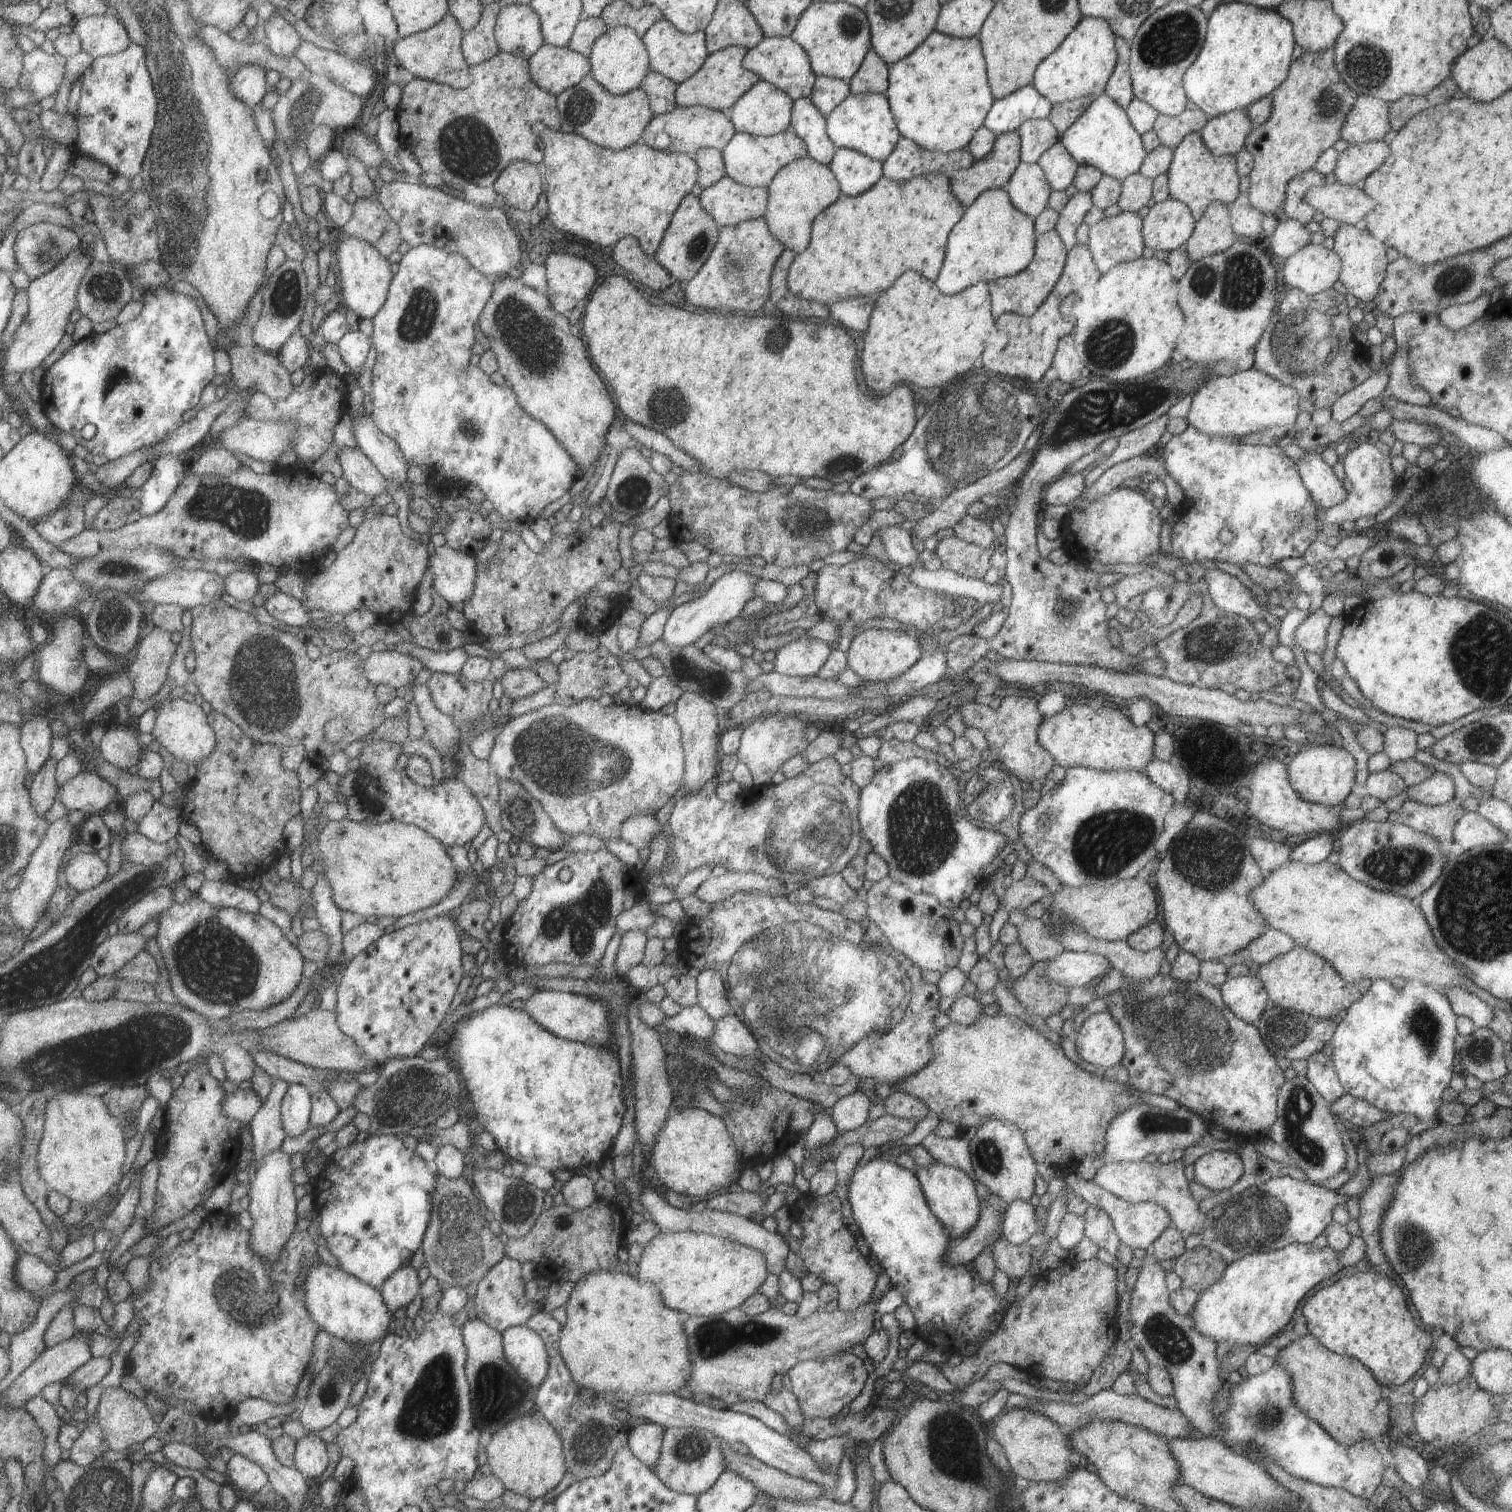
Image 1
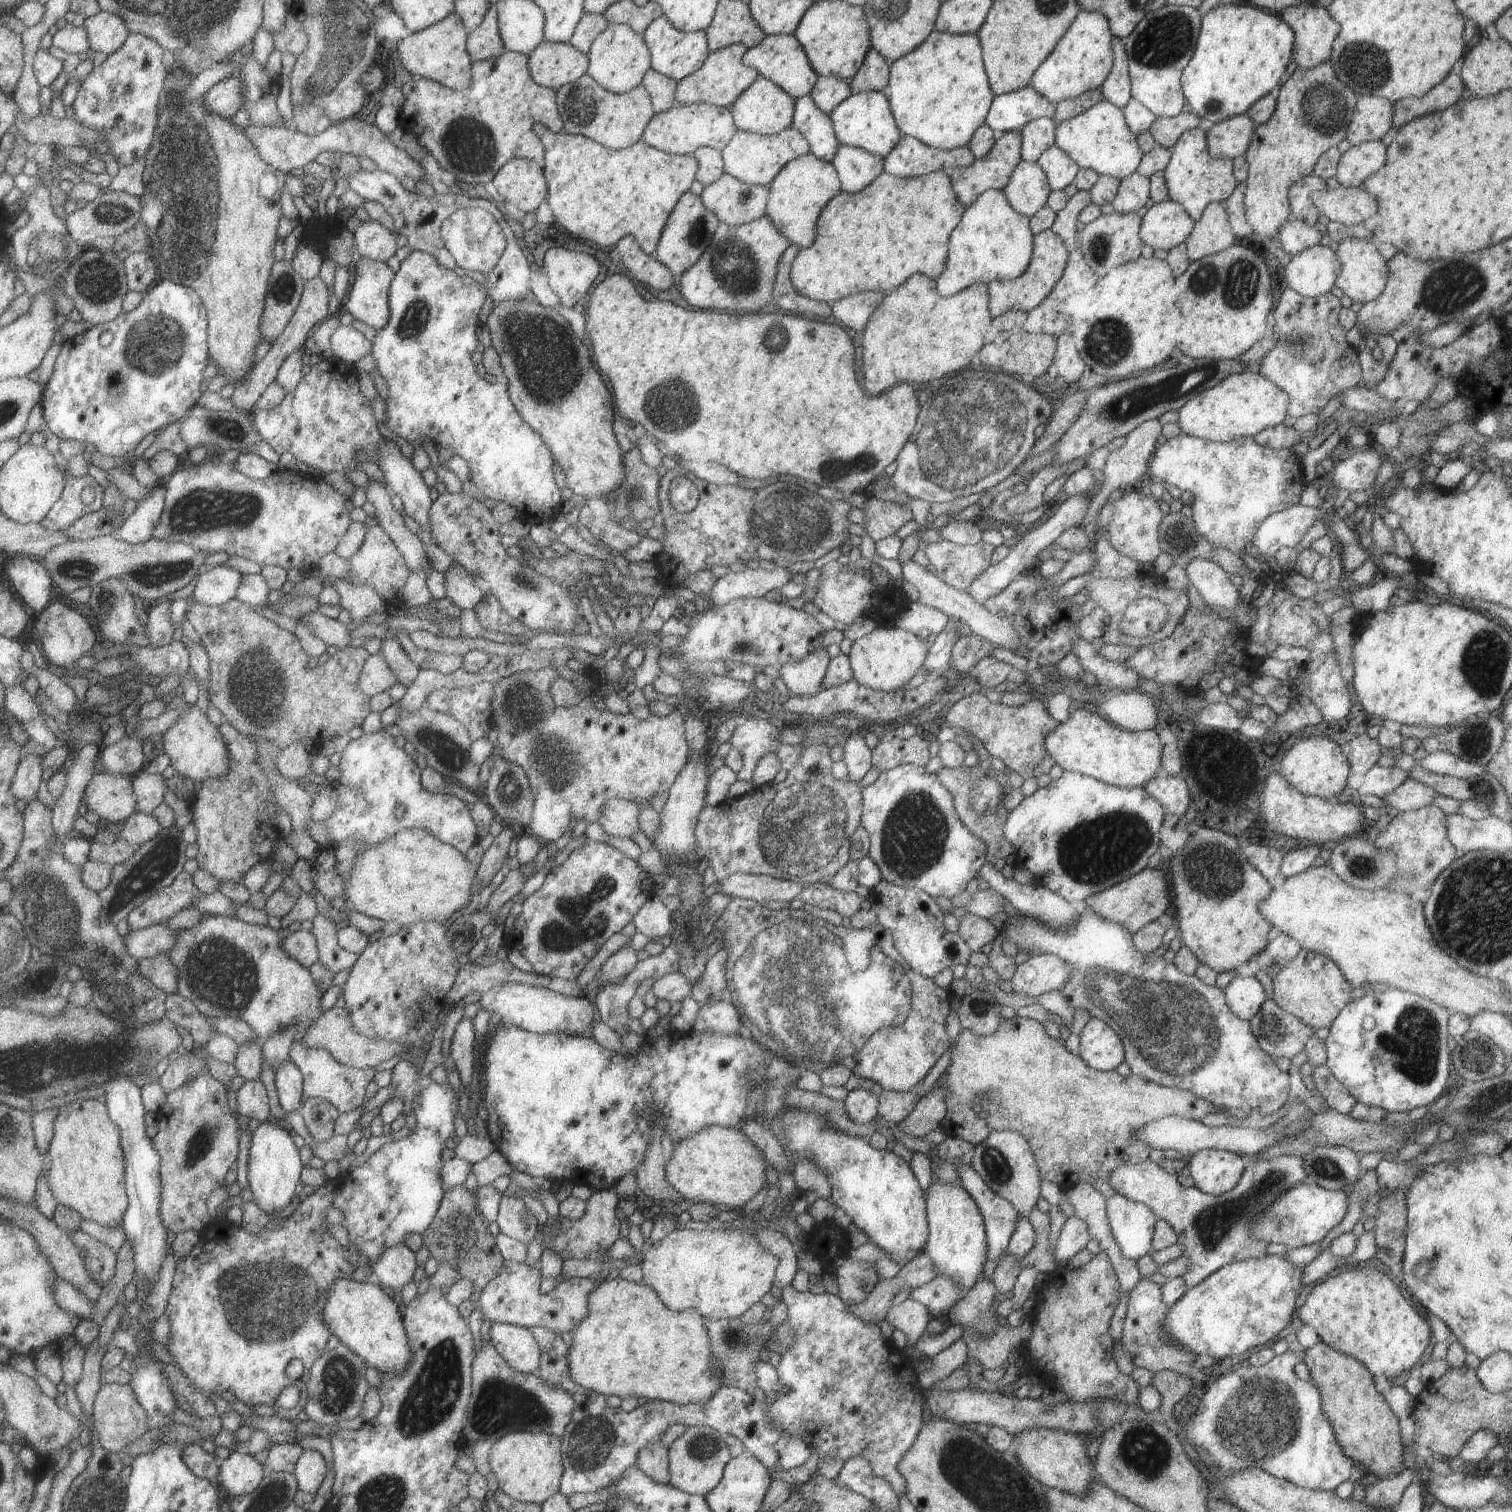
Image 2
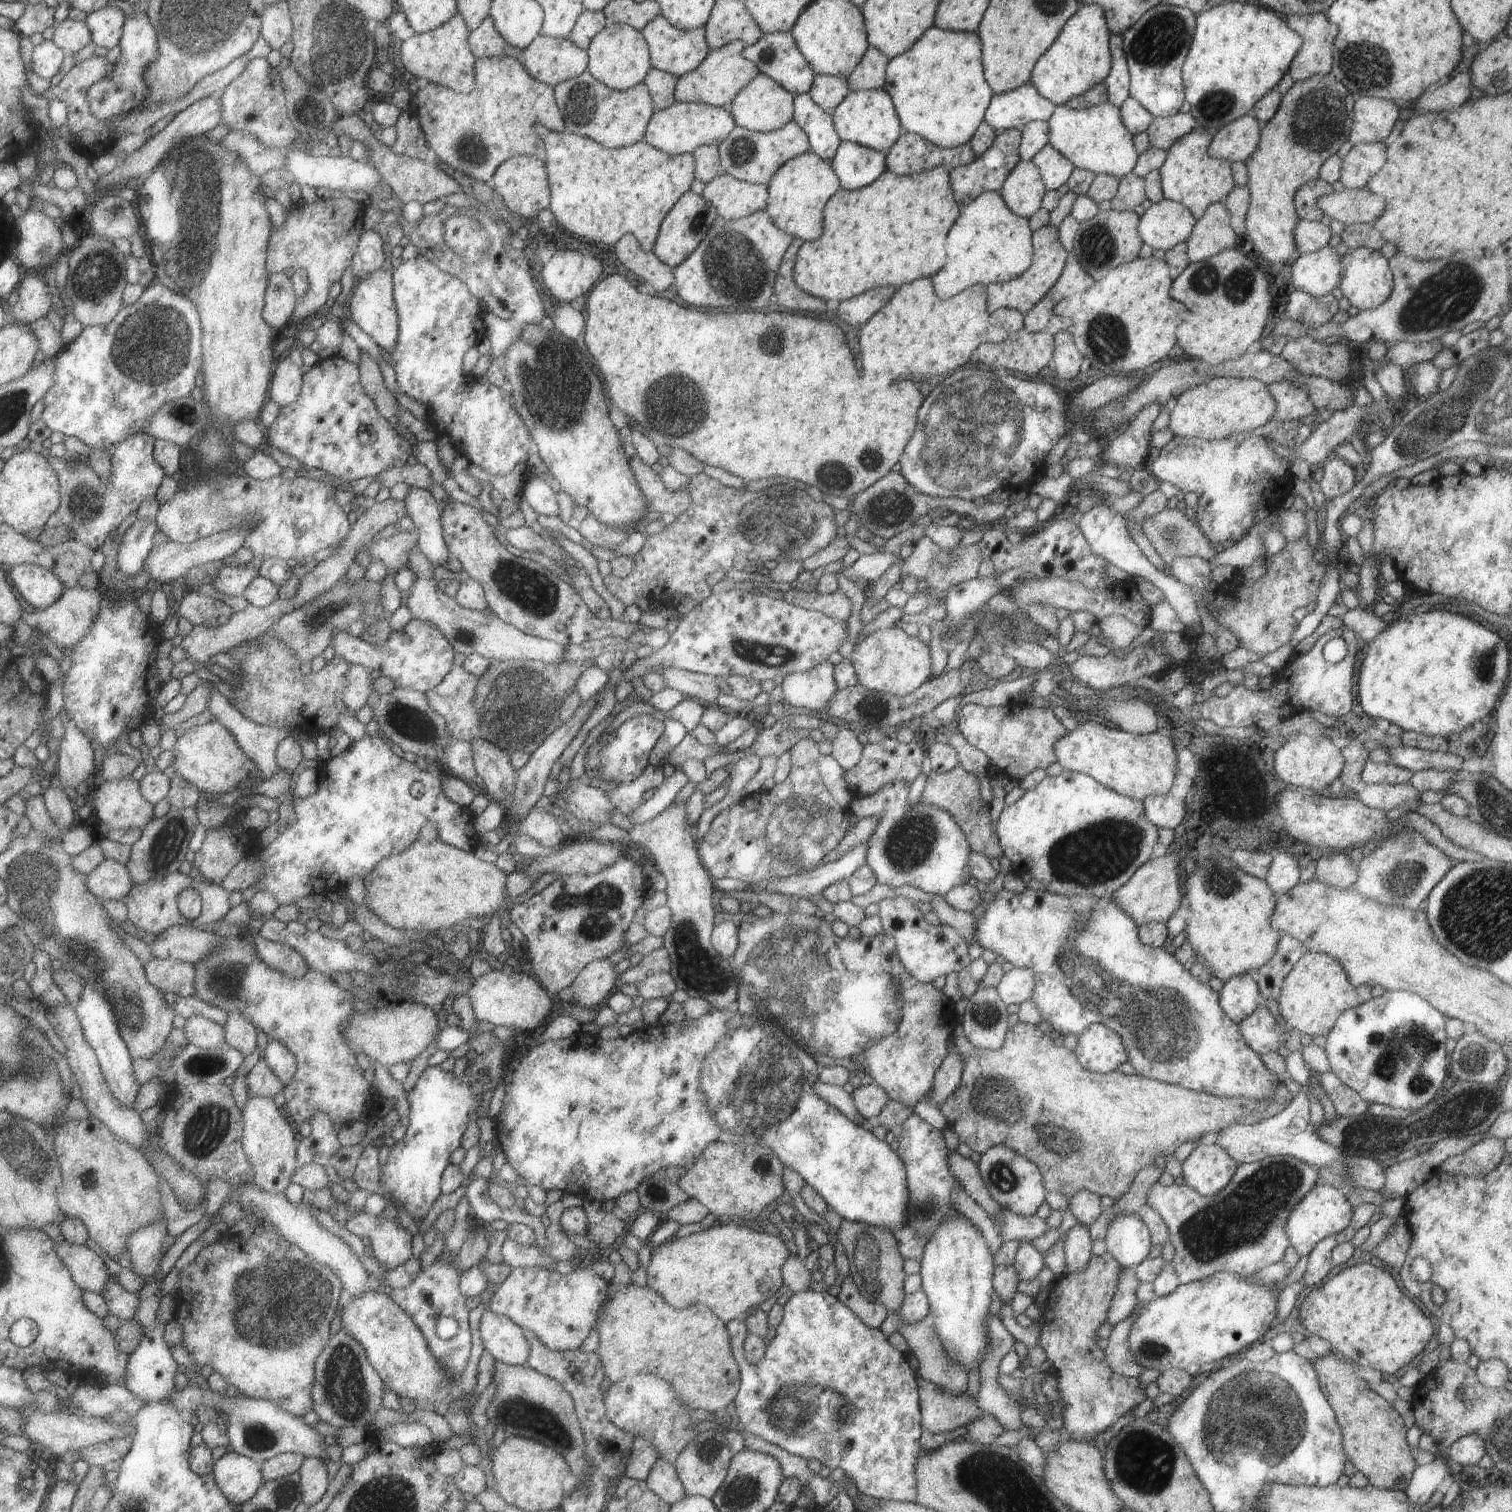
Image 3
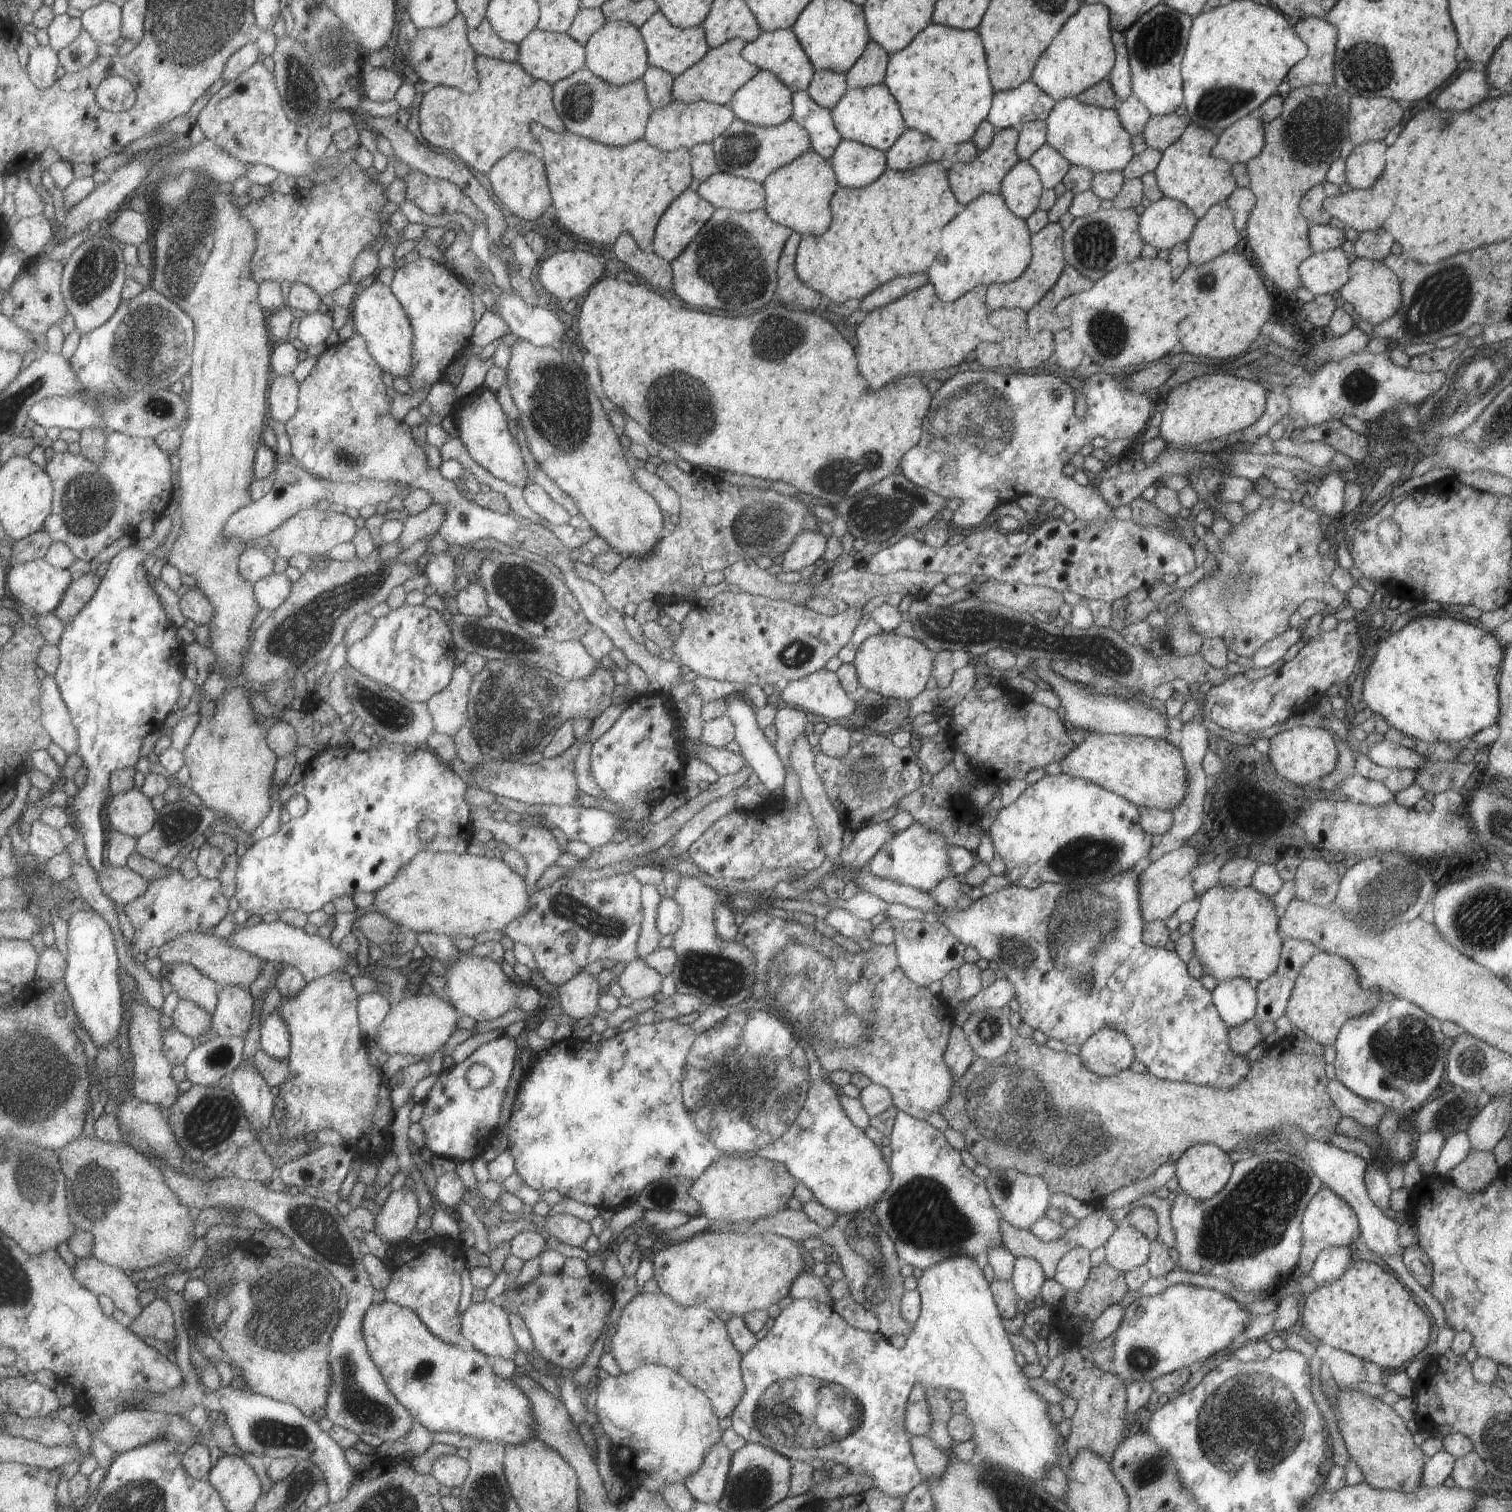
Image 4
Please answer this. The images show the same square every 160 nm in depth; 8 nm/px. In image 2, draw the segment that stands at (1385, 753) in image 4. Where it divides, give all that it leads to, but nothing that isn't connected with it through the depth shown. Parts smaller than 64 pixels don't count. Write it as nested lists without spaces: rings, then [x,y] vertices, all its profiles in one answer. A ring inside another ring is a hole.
[[[1436,751],[1416,762],[1431,773],[1453,776],[1459,779],[1473,778],[1486,772],[1485,765],[1466,762],[1449,752]]]

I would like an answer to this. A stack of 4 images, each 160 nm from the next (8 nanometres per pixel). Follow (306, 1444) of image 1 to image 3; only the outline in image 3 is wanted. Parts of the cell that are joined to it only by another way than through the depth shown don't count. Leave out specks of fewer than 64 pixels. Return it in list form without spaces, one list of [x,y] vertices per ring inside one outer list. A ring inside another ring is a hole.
[[[304,1458],[298,1472],[301,1501],[310,1507],[321,1499],[328,1486],[326,1462],[319,1458]]]

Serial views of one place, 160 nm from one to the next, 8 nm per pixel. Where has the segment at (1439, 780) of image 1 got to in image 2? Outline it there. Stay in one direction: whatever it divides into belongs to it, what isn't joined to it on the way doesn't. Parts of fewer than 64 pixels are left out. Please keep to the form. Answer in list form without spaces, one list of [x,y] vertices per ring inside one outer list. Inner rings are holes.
[[[1406,779],[1397,788],[1393,788],[1389,794],[1385,794],[1381,800],[1396,813],[1415,811],[1419,810],[1419,808],[1432,805],[1433,798],[1437,795],[1429,786],[1415,782],[1412,779]]]

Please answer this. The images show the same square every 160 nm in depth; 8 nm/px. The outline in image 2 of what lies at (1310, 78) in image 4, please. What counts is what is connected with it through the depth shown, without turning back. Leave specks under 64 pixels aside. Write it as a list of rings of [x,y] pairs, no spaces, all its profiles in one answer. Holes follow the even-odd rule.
[[[1295,6],[1285,8],[1279,16],[1294,33],[1292,58],[1296,68],[1309,70],[1331,58],[1333,40],[1340,28],[1327,9]]]

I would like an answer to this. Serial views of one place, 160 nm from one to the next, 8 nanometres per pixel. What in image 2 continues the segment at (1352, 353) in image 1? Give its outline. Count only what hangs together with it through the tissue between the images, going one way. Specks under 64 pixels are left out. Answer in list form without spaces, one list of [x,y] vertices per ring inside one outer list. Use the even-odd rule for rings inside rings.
[[[1286,287],[1273,310],[1273,334],[1277,340],[1273,342],[1273,349],[1262,356],[1256,371],[1286,394],[1289,400],[1285,414],[1294,419],[1302,415],[1317,415],[1339,390],[1353,388],[1362,383],[1358,353],[1353,345],[1347,344],[1343,328],[1337,322],[1341,308],[1340,300],[1329,292],[1311,298],[1303,297]]]

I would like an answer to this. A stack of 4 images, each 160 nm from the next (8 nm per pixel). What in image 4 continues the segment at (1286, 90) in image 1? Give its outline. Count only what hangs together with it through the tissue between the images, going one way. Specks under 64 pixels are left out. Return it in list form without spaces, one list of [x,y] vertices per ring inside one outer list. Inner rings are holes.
[[[1334,83],[1331,86],[1311,84],[1290,90],[1283,100],[1281,114],[1264,124],[1264,146],[1261,151],[1246,163],[1246,172],[1250,179],[1248,188],[1256,199],[1246,221],[1247,242],[1261,270],[1275,285],[1281,286],[1281,290],[1294,293],[1301,286],[1298,265],[1313,254],[1308,242],[1309,228],[1300,214],[1299,202],[1307,190],[1324,181],[1329,166],[1340,159],[1341,147],[1348,141],[1348,101],[1349,96],[1345,90],[1339,89]]]

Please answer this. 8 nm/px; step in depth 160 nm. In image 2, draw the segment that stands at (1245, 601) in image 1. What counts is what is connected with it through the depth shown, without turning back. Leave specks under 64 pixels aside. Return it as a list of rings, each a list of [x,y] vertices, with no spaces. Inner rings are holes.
[[[1196,557],[1185,566],[1185,573],[1208,608],[1216,606],[1232,611],[1241,606],[1239,588],[1231,584],[1228,574],[1217,564]]]

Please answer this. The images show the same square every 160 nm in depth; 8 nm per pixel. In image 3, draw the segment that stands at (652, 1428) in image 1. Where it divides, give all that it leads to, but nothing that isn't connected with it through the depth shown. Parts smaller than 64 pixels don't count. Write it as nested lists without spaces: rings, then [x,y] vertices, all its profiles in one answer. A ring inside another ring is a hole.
[[[661,1458],[655,1460],[645,1482],[647,1482],[651,1492],[659,1496],[661,1501],[667,1505],[675,1504],[681,1498],[685,1498],[685,1490],[683,1490],[683,1484],[679,1482],[675,1473],[674,1465],[663,1462]]]

